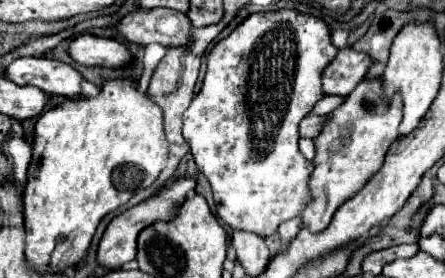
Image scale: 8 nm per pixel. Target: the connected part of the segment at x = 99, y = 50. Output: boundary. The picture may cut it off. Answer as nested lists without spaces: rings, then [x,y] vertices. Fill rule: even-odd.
[[[80,34],[70,40],[68,54],[74,62],[84,66],[120,68],[132,60],[126,46],[114,38],[100,38],[92,34]]]

